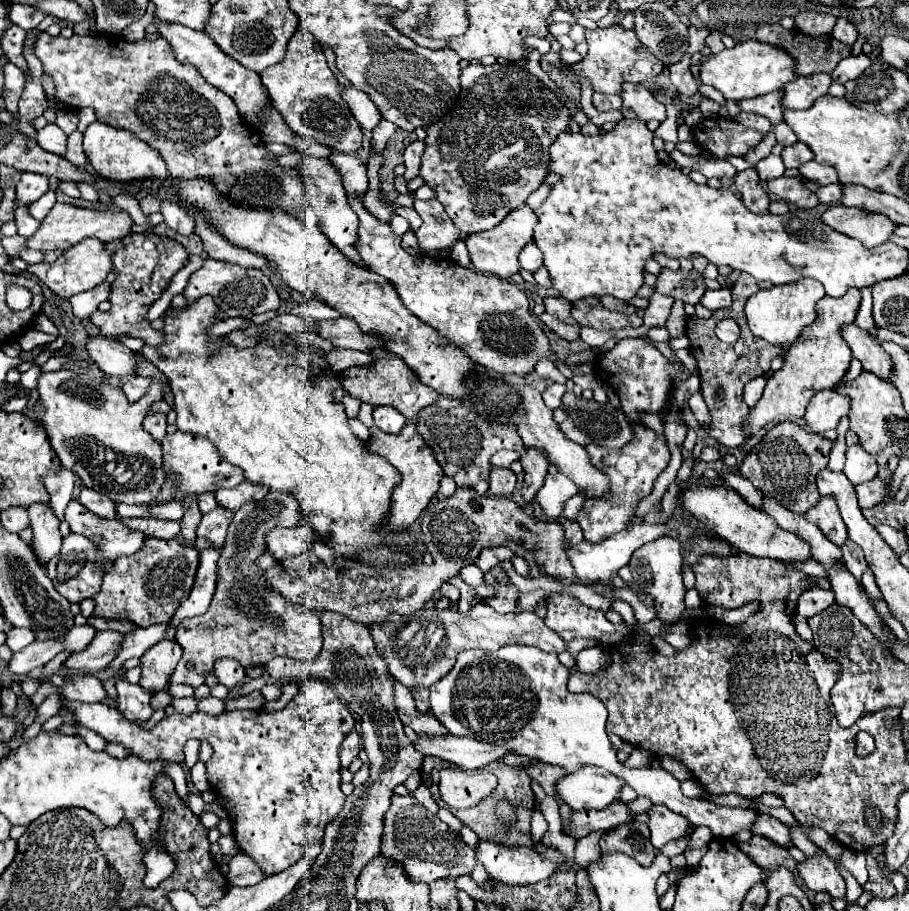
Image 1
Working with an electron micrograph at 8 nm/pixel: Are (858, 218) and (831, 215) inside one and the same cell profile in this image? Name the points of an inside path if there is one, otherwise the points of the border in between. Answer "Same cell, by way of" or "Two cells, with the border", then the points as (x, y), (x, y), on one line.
Same cell, by way of (843, 224)

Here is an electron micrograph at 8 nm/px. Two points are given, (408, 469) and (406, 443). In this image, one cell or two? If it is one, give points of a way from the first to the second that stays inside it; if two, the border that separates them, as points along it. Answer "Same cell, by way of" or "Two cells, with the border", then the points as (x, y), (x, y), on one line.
Same cell, by way of (397, 457)

